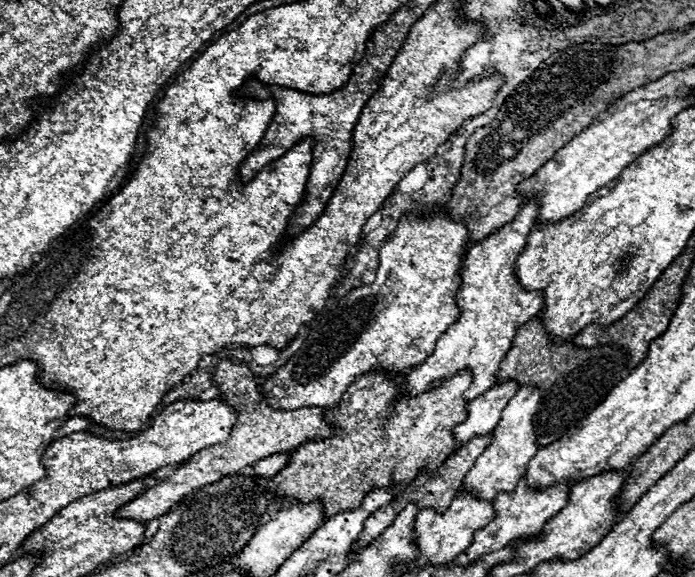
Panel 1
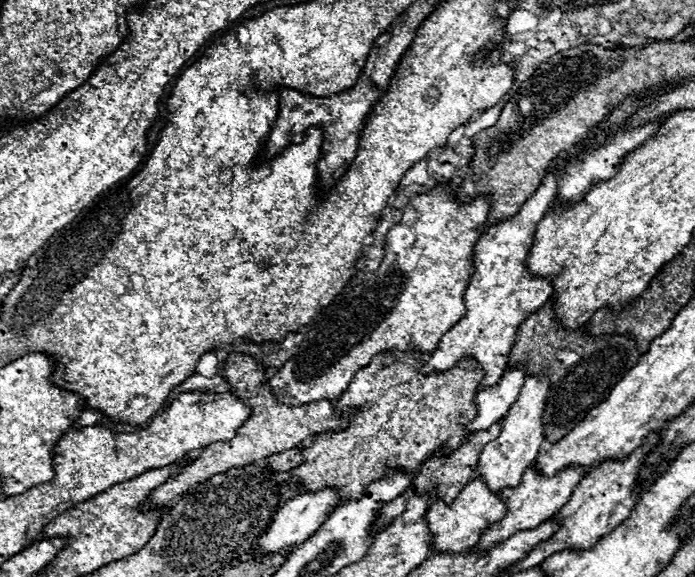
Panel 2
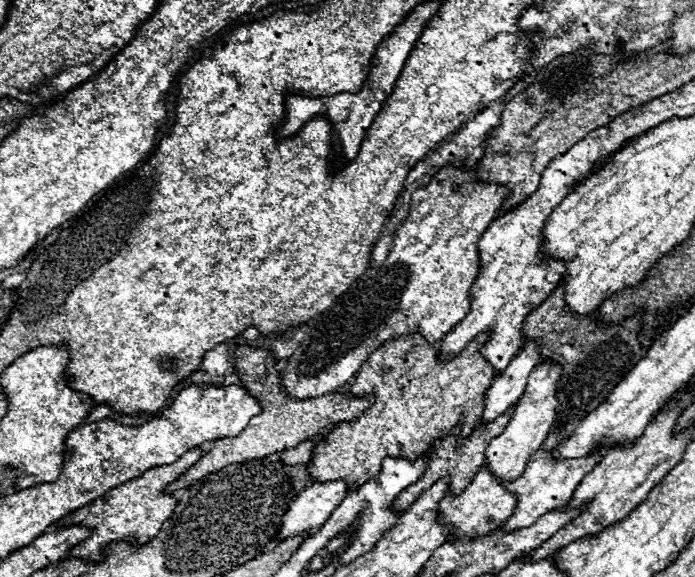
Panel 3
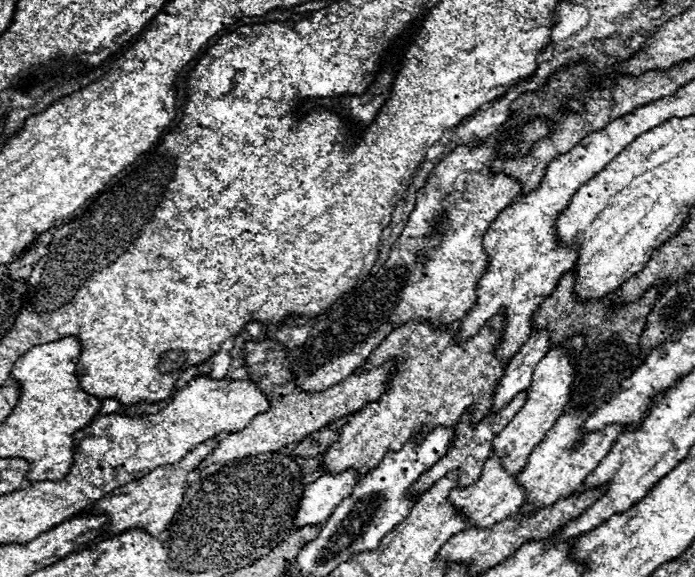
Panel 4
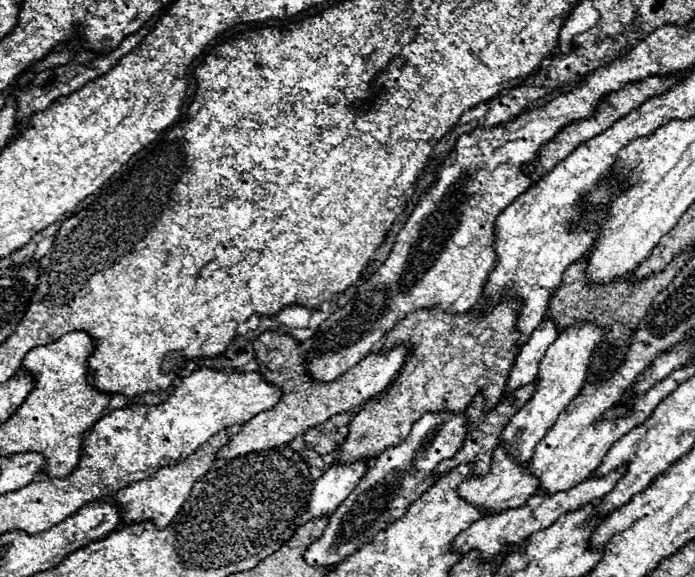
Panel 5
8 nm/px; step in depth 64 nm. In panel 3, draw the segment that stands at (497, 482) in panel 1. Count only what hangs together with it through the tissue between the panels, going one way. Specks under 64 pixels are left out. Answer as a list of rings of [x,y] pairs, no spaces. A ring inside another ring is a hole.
[[[540,364],[532,370],[532,374],[528,376],[528,386],[524,388],[524,394],[520,396],[520,400],[516,402],[516,410],[508,422],[508,426],[504,428],[504,432],[500,436],[496,436],[494,440],[490,440],[486,452],[484,452],[484,466],[488,466],[490,474],[494,478],[498,478],[498,482],[514,482],[516,478],[520,478],[520,474],[524,472],[528,460],[532,458],[532,454],[544,444],[550,426],[554,424],[556,418],[556,406],[558,406],[558,398],[556,398],[556,386],[560,380],[560,366],[558,364]]]

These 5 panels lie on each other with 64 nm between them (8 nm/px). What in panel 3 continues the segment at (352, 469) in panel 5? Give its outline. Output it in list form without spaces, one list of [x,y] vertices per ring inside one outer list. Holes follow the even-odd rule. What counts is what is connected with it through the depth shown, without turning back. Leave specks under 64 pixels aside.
[[[344,480],[308,486],[284,512],[282,524],[274,540],[286,540],[292,536],[300,536],[308,530],[318,530],[330,518],[334,508],[340,506],[346,494],[348,488]]]

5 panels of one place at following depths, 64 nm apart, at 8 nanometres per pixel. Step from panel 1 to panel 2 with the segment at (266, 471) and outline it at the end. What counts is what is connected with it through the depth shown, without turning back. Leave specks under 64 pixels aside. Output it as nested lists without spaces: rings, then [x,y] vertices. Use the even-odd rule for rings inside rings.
[[[292,448],[266,458],[266,466],[272,468],[274,472],[286,472],[290,468],[296,468],[300,462],[302,462],[302,448]]]

